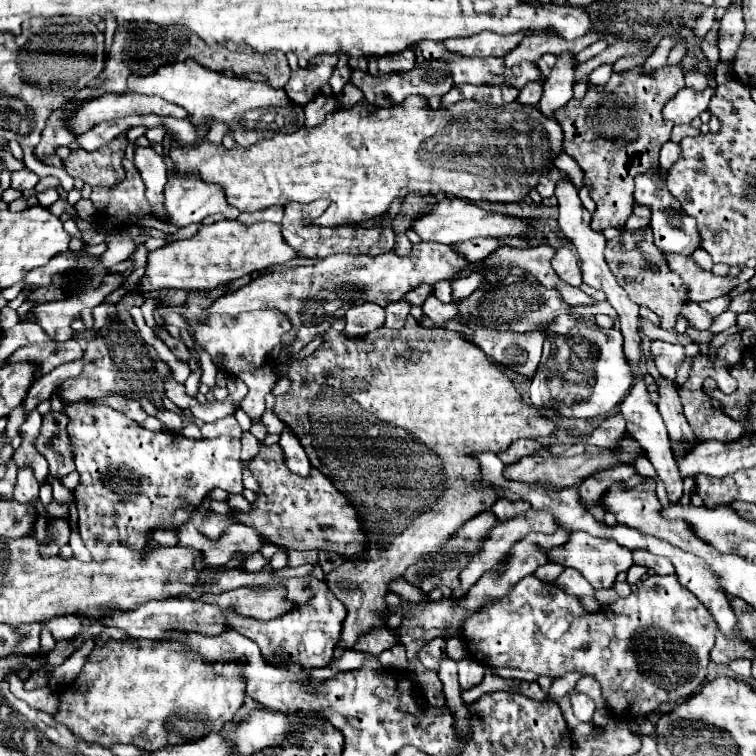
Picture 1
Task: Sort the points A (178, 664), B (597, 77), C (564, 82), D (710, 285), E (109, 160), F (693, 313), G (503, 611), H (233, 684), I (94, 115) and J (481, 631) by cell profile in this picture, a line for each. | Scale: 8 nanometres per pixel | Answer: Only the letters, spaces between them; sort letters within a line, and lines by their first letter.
A H
B
C
D
E
F
G J
I

